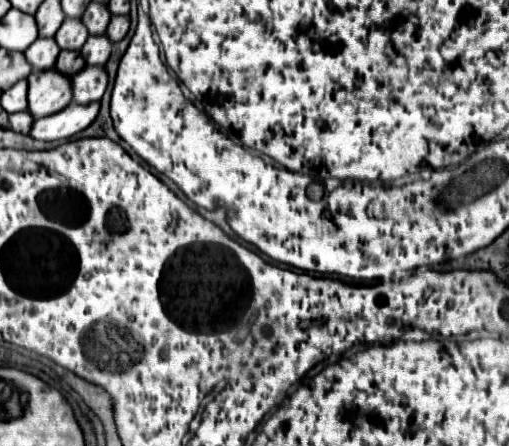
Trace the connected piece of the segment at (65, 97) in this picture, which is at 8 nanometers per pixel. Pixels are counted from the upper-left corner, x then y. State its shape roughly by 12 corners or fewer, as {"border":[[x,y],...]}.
{"border":[[29,74],[29,114],[43,118],[71,102],[67,76]]}

